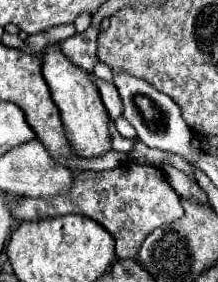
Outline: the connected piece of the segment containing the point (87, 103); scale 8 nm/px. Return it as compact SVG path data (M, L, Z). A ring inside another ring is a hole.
M57 43L47 45L41 71L43 71L43 77L49 85L51 97L61 111L61 119L63 119L63 125L67 131L67 139L73 145L75 153L83 159L91 159L91 157L99 157L99 155L107 153L111 149L111 135L107 129L109 115L107 115L107 109L105 109L101 97L99 97L99 89L95 89L95 83L91 81L91 73L77 67L75 63L71 63L61 53Z

